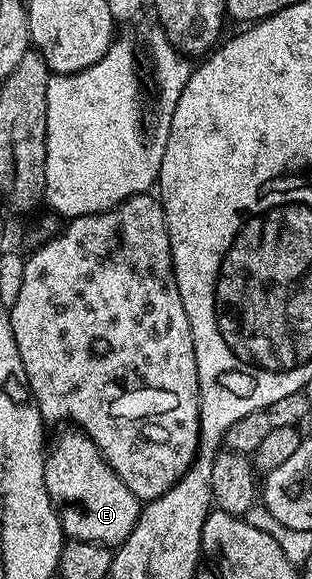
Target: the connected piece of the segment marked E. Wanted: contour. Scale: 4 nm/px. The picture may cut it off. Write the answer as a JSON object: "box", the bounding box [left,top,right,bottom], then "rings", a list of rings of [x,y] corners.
{"box":[44,430,143,546],"rings":[[[70,430],[74,432],[62,432],[58,436],[58,441],[49,445],[46,453],[46,465],[44,466],[44,486],[48,490],[50,499],[57,505],[58,517],[62,523],[63,533],[71,540],[83,540],[84,542],[96,542],[97,544],[104,544],[107,546],[117,546],[123,544],[128,538],[128,534],[132,534],[132,530],[136,526],[138,521],[138,515],[142,513],[143,505],[140,503],[138,496],[132,494],[132,490],[128,490],[128,486],[124,486],[124,482],[116,474],[116,470],[112,470],[112,466],[109,464],[98,447],[92,442],[92,438],[86,435],[81,430]]]}

